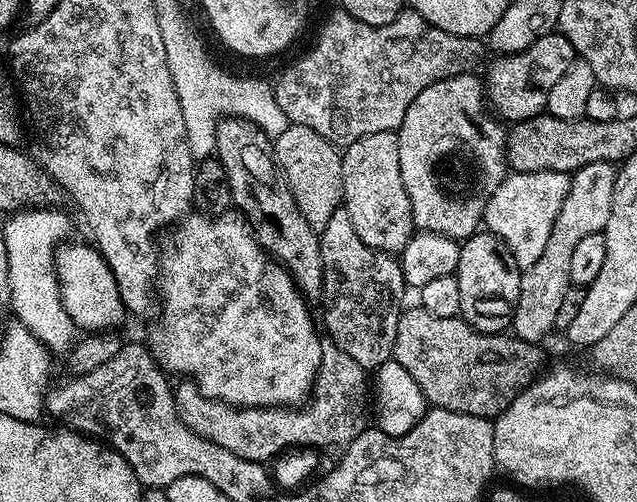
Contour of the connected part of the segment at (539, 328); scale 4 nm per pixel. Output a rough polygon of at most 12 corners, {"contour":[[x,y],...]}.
{"contour":[[617,167],[572,172],[511,324],[537,345],[571,286],[575,245],[604,232]]}

